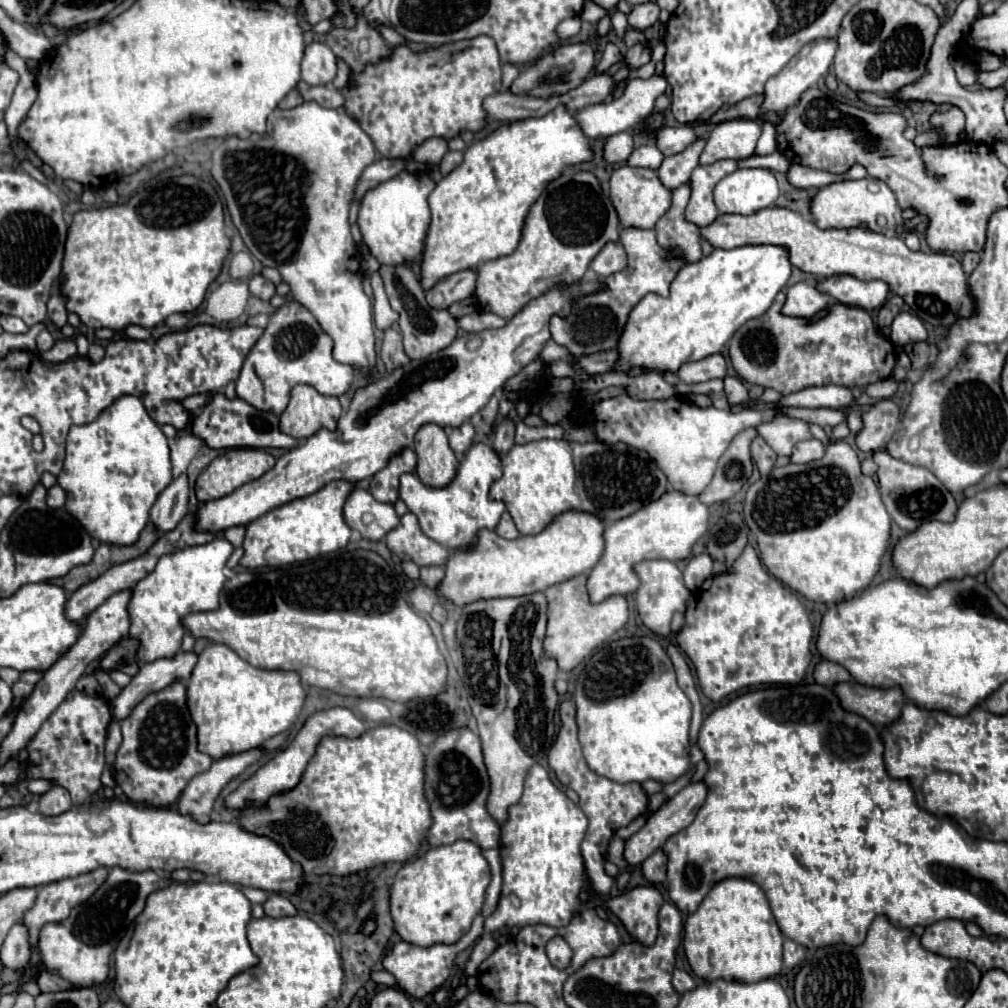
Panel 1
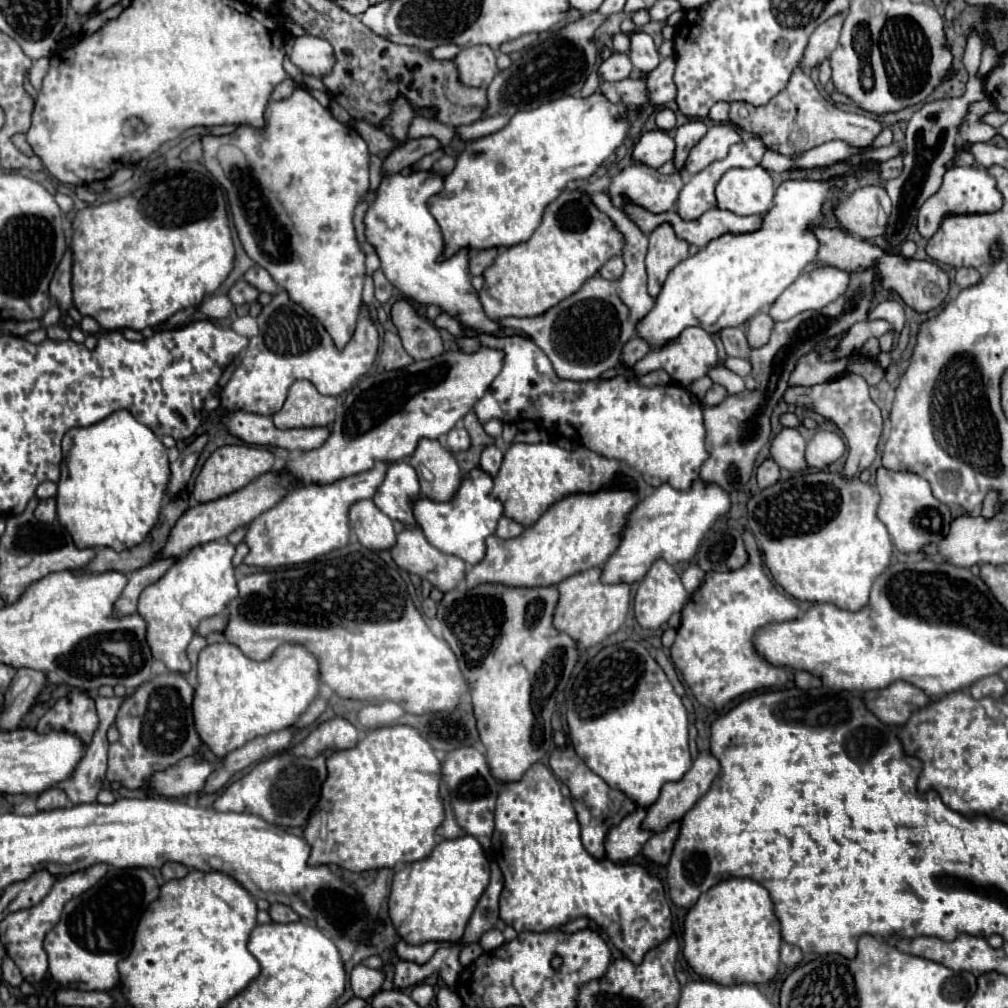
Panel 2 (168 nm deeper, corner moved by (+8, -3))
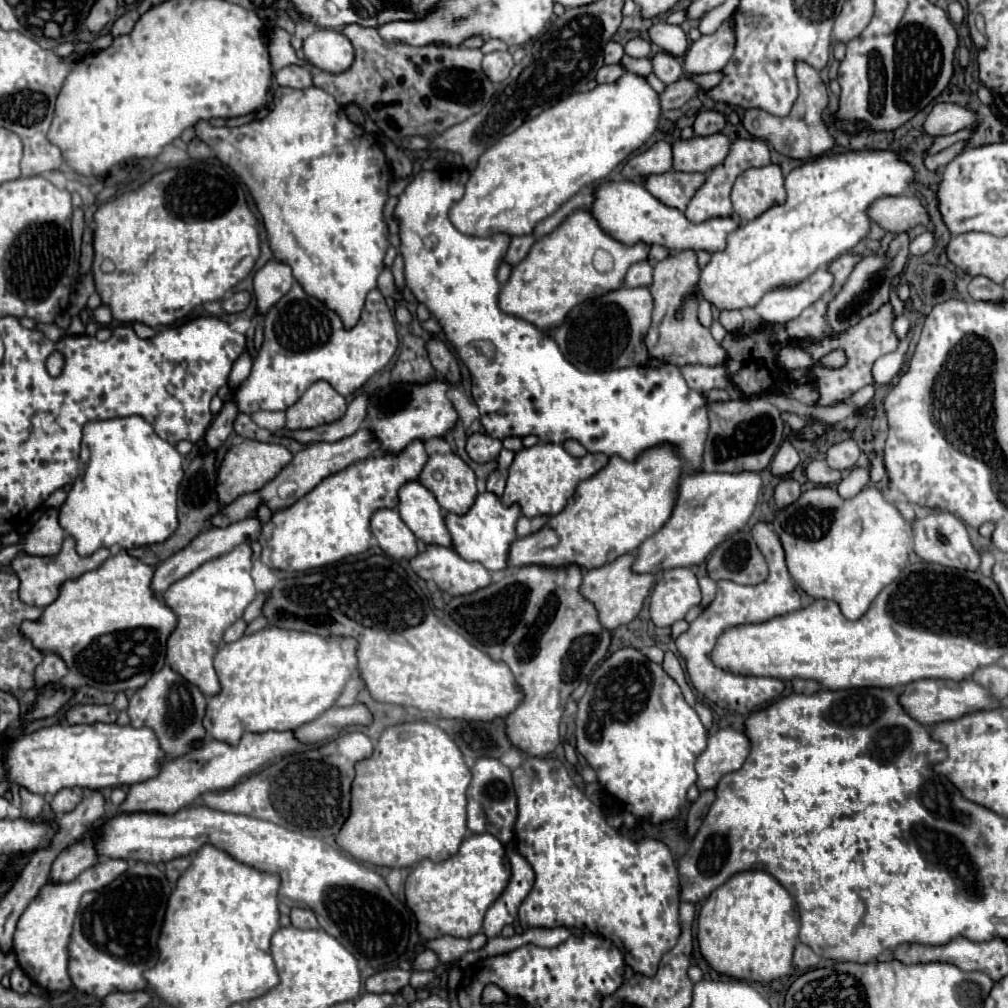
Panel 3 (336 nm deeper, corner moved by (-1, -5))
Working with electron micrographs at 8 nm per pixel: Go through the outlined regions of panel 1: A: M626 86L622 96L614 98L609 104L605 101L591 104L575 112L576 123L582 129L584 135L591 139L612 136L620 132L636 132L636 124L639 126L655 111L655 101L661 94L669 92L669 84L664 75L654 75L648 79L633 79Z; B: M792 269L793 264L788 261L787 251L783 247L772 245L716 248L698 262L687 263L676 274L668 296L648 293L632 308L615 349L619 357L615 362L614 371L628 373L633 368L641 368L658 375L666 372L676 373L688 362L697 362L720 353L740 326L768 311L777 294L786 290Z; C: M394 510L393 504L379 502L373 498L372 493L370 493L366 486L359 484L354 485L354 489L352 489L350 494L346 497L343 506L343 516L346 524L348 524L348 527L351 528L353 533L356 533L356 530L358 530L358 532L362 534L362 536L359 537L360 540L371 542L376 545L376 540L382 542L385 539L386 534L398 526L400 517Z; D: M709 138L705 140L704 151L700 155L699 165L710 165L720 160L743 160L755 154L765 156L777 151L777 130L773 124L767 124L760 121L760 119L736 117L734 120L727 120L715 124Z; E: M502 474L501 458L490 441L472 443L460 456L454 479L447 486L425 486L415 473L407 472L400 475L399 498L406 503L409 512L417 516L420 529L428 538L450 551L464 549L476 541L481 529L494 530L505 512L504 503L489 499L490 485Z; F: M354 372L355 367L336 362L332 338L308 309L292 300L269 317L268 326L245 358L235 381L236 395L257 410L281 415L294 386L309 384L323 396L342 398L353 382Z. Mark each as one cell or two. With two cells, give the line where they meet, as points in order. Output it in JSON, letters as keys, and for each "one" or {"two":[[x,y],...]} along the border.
{"A":"one","B":"one","C":"one","D":{"two":[[763,123],[761,125],[761,133],[756,142],[755,153]]},"E":"one","F":"one"}

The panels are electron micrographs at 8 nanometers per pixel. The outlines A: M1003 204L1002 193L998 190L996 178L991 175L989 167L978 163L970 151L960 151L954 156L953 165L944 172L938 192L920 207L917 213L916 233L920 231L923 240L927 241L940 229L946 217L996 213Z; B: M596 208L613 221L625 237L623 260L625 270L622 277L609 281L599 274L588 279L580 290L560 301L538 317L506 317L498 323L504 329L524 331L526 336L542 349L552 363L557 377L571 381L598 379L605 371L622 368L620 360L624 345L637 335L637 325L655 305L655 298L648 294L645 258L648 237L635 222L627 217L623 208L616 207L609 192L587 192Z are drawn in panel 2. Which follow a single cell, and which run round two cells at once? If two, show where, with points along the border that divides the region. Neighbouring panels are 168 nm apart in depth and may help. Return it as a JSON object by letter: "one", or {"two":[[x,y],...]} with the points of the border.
{"A":"one","B":"one"}

